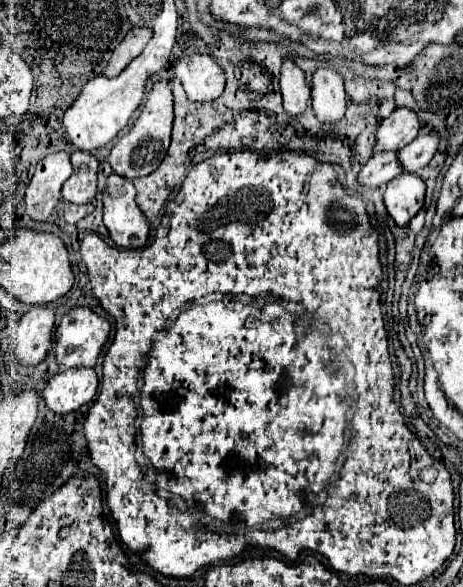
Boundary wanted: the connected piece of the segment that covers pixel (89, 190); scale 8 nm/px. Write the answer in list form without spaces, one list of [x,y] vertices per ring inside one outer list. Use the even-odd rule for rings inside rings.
[[[73,152],[73,176],[61,188],[61,196],[71,204],[89,204],[97,194],[97,166],[99,160],[89,152]]]

